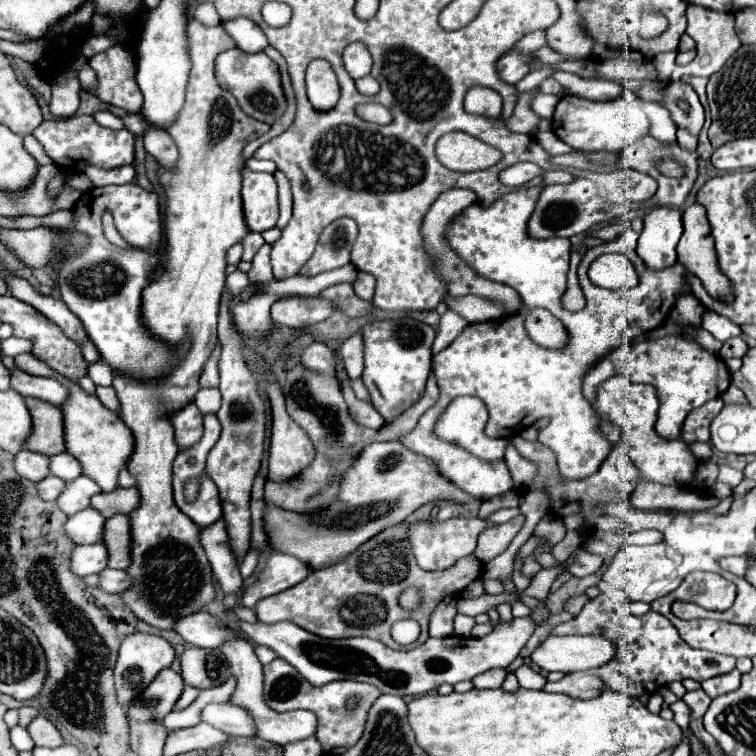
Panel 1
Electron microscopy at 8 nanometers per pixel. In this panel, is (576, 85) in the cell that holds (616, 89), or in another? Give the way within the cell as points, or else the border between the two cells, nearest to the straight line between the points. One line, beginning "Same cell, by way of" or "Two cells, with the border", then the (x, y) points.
Same cell, by way of (596, 88)

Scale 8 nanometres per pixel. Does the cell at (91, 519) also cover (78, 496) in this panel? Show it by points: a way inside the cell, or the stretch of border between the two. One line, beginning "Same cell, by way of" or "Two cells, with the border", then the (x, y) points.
Two cells, with the border (69, 517), (73, 516), (74, 514), (77, 514), (78, 512), (86, 510), (86, 508), (91, 507)

